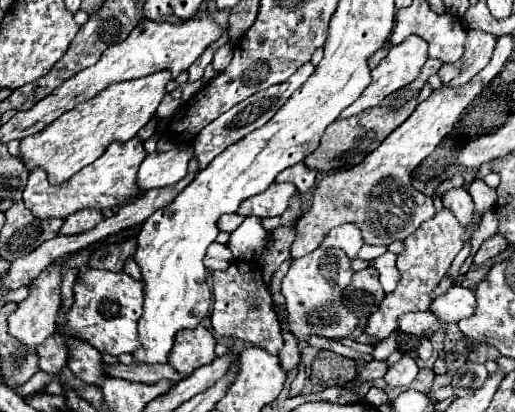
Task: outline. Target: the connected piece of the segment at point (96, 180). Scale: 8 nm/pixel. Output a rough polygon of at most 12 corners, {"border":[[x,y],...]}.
{"border":[[140,139],[112,143],[62,185],[30,171],[24,205],[38,219],[122,205],[140,193]]}

